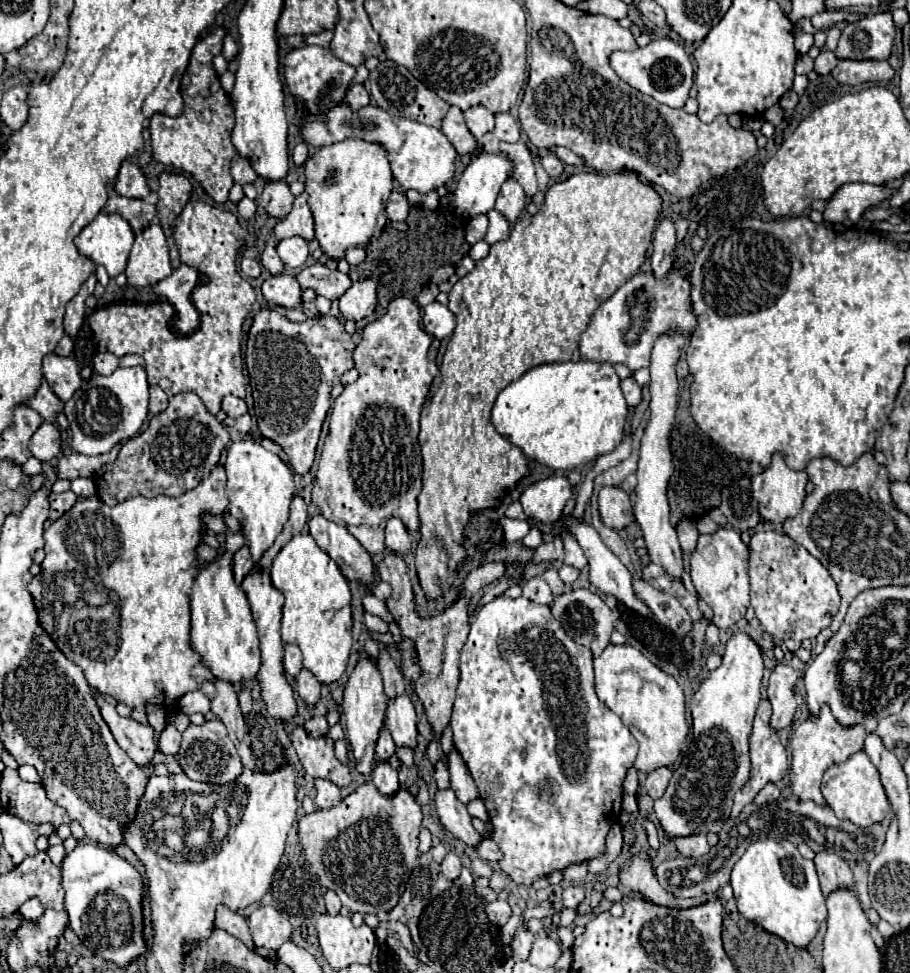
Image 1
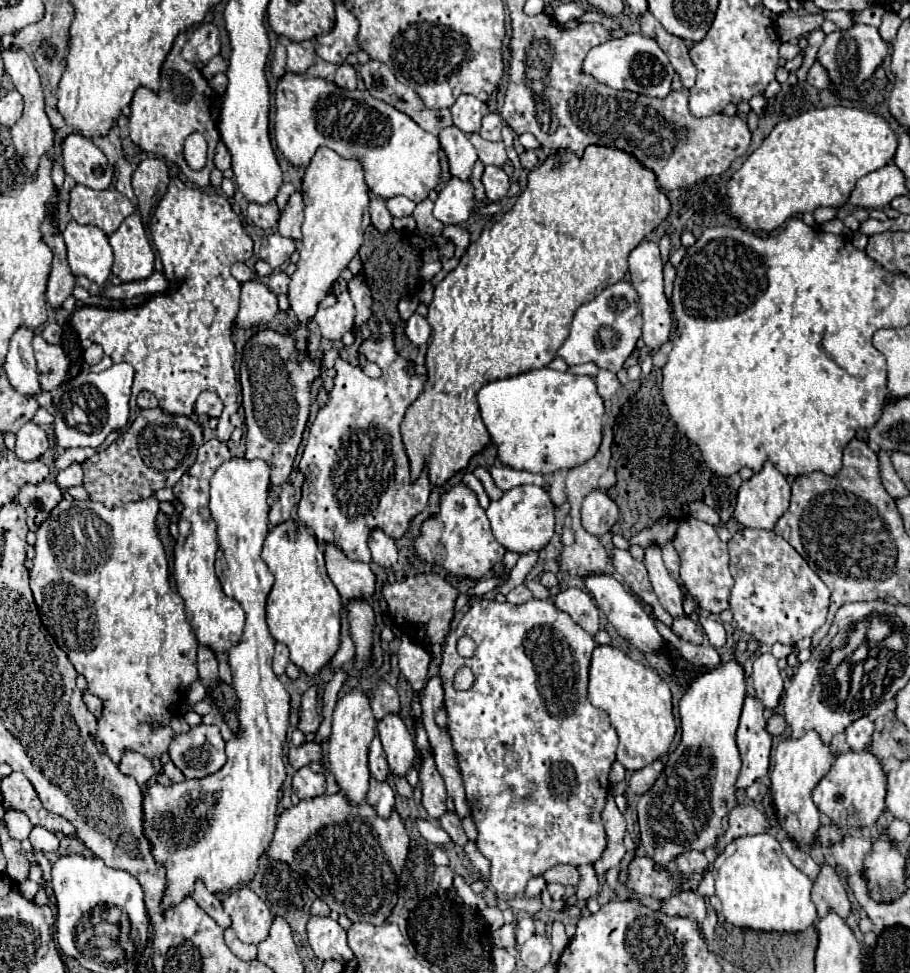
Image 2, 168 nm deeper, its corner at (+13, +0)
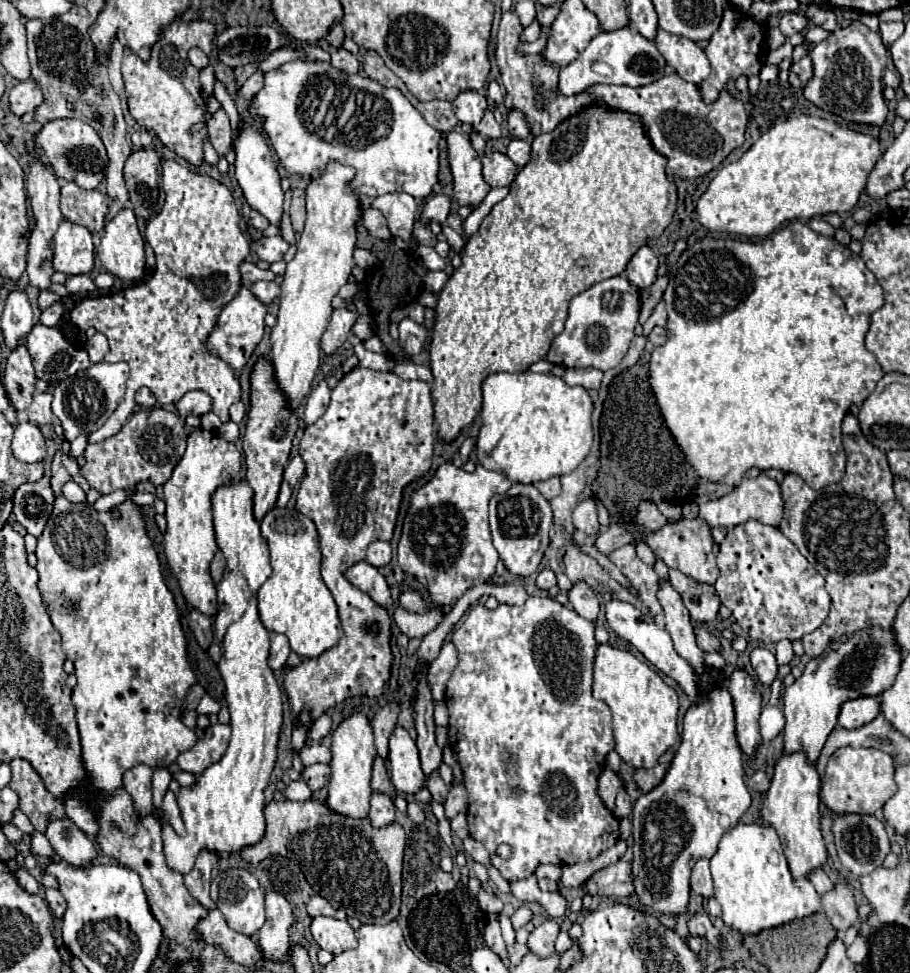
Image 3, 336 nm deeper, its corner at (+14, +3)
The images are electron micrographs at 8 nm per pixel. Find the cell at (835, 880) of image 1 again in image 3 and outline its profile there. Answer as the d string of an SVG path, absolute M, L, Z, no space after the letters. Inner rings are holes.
M836 884L834 890L822 896L824 902L824 912L832 926L838 932L846 932L850 926L858 924L858 910L852 892L844 884Z

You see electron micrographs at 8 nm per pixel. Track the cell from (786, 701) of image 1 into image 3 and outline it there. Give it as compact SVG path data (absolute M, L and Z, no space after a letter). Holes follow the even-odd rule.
M758 646L750 654L750 662L752 662L752 668L754 668L756 676L760 678L760 682L764 686L770 686L776 678L776 672L778 672L778 664L776 664L774 654L768 648Z

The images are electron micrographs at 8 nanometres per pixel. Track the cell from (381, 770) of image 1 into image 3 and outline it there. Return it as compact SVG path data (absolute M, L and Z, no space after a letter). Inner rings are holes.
M374 792L368 818L372 822L372 828L382 828L382 826L392 824L394 822L394 802L392 802L392 798Z

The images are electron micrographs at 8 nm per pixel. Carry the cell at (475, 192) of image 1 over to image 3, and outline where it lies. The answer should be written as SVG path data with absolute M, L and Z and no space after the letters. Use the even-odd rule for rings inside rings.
M436 194L436 196L428 198L422 212L420 212L420 216L418 216L418 222L422 226L428 226L430 222L442 224L446 220L448 212L450 212L450 204L452 204L452 200L444 194Z

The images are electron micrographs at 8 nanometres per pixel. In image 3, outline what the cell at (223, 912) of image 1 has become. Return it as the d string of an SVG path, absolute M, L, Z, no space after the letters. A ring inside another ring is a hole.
M202 850L194 862L194 868L184 874L184 884L188 888L188 892L204 906L204 908L216 908L216 904L210 898L210 872L212 872L212 864L218 862L216 852L210 850Z

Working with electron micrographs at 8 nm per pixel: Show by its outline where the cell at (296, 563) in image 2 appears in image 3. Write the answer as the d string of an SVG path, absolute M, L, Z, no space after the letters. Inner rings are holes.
M274 506L264 520L260 522L260 534L266 538L268 548L270 548L270 566L272 566L272 576L260 586L258 590L258 614L268 632L280 632L286 634L290 640L292 650L298 656L304 658L314 658L338 644L342 638L342 622L338 618L338 606L326 588L322 576L320 576L320 548L318 548L318 532L316 526L310 518L300 514L298 510L290 508L278 508Z

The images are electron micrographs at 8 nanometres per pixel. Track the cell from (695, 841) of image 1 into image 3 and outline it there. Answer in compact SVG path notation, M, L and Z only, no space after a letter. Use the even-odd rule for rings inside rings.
M698 860L692 868L692 878L690 878L692 890L704 898L710 898L714 894L712 890L712 876L708 868L708 860Z

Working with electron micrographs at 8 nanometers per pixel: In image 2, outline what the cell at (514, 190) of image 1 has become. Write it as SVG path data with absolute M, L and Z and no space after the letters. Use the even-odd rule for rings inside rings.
M485 167L481 181L485 185L485 193L491 203L499 203L509 191L509 177L499 167Z

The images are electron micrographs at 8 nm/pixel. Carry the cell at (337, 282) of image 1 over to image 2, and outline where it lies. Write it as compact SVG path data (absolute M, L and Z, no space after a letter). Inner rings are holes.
M275 271L269 279L267 279L267 287L279 295L279 293L287 293L289 291L289 281L291 277L285 273L285 271Z

